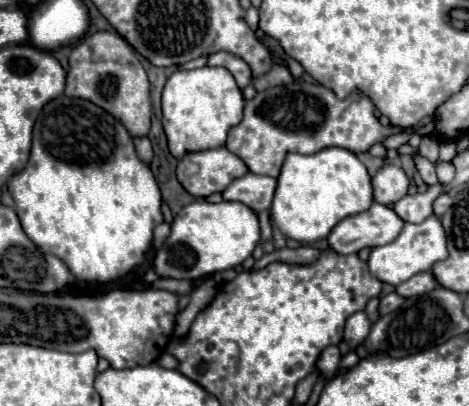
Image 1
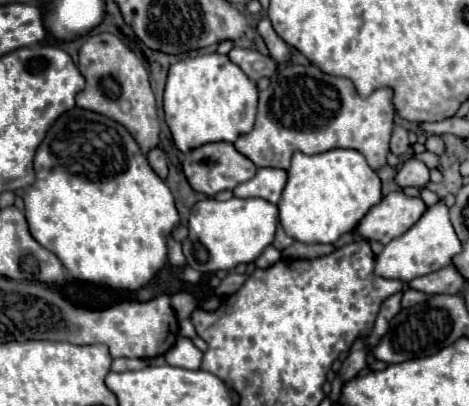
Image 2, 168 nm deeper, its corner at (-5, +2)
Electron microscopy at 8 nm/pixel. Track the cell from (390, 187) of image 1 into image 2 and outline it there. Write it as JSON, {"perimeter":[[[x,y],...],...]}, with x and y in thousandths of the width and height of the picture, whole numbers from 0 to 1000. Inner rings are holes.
{"perimeter":[[[868,392],[846,421],[846,451],[855,461],[906,461],[915,446],[915,411],[893,392]]]}

